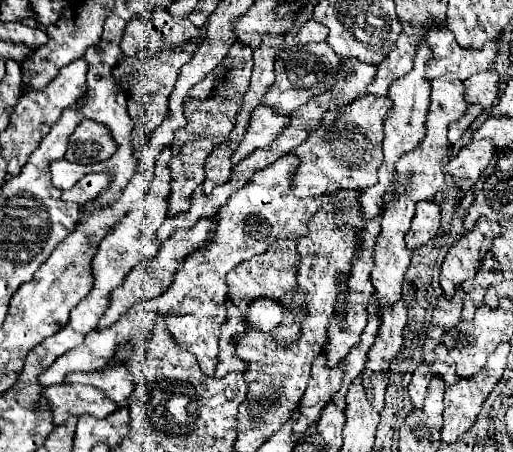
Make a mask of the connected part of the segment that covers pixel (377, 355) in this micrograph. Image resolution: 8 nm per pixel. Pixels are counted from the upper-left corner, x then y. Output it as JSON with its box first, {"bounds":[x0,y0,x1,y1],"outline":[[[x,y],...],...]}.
{"bounds":[361,301,407,393],"outline":[[[403,301],[383,309],[383,323],[377,333],[377,341],[369,349],[365,369],[361,373],[363,385],[368,393],[372,387],[373,373],[387,373],[391,361],[397,357],[403,343],[403,327],[407,323],[407,309]]]}

